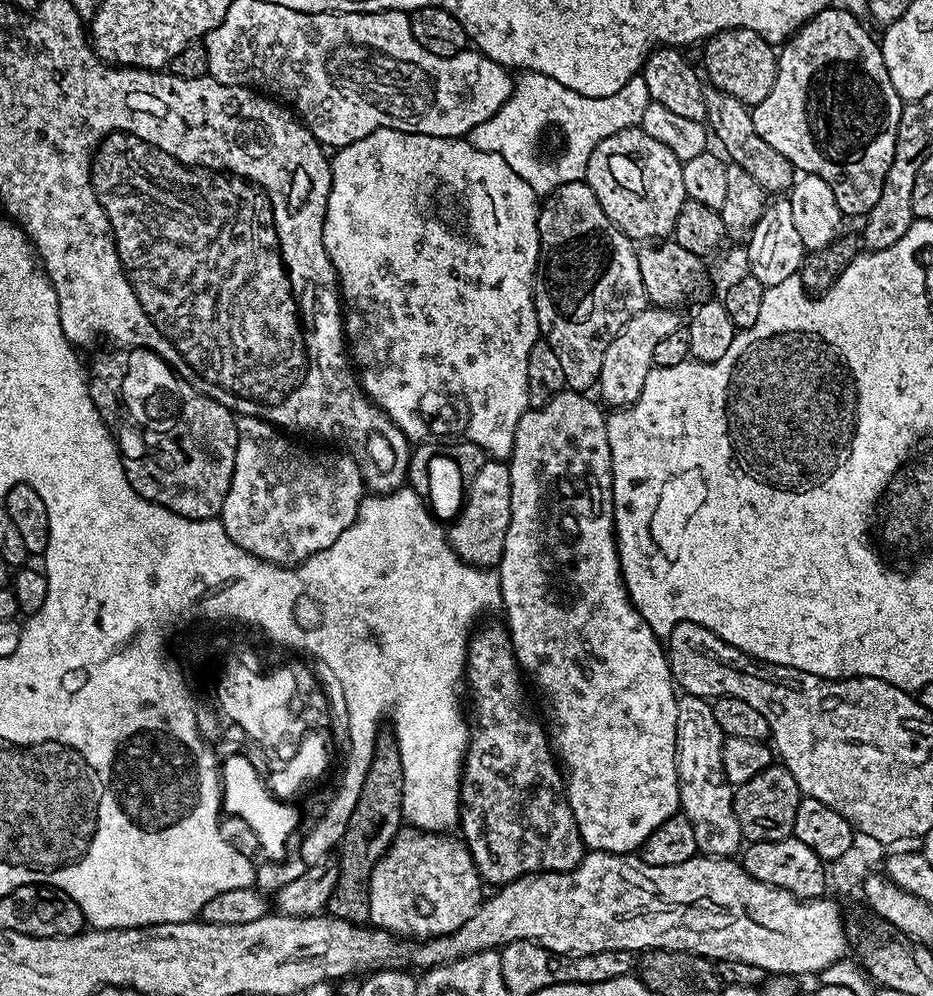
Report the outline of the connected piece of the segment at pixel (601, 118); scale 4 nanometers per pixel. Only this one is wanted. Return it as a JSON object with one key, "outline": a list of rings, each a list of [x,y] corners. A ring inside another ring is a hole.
{"outline":[[[521,71],[515,77],[512,96],[493,115],[494,119],[502,122],[508,122],[508,116],[512,116],[514,132],[520,132],[520,136],[516,136],[518,140],[510,144],[488,142],[484,144],[484,150],[498,153],[510,170],[514,170],[514,174],[518,174],[518,178],[522,178],[522,182],[526,182],[537,197],[543,198],[566,182],[584,180],[588,174],[590,154],[594,154],[598,142],[610,138],[610,134],[637,127],[650,103],[650,90],[640,74],[632,76],[630,82],[618,90],[618,94],[590,98],[562,86],[562,82],[541,72]],[[548,128],[557,128],[564,139],[564,152],[558,153],[553,160],[547,160],[540,153],[540,139],[547,134]]]}

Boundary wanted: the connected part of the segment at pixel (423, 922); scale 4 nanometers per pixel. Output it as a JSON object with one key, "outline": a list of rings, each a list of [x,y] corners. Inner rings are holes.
{"outline":[[[404,830],[392,841],[370,874],[368,920],[375,927],[416,936],[408,938],[439,938],[470,922],[482,903],[480,872],[463,839],[448,835]]]}

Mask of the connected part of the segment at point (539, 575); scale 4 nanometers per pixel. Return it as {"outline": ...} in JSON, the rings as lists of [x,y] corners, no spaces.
{"outline":[[[565,390],[559,392],[554,398],[550,398],[550,402],[546,402],[541,408],[529,407],[528,411],[522,414],[522,418],[518,422],[516,433],[514,434],[512,454],[507,461],[507,466],[510,470],[510,526],[506,530],[506,542],[504,543],[502,558],[498,565],[498,579],[500,582],[502,612],[504,608],[505,614],[508,615],[506,627],[509,638],[512,640],[513,654],[516,656],[519,667],[526,673],[527,679],[529,681],[532,679],[533,682],[540,687],[540,692],[544,695],[545,702],[548,703],[548,720],[546,716],[548,739],[551,743],[553,753],[555,753],[559,763],[562,765],[562,775],[566,781],[566,791],[568,794],[568,805],[574,814],[574,822],[578,826],[580,836],[584,839],[585,849],[593,852],[632,854],[644,845],[646,838],[650,838],[650,834],[654,834],[654,830],[658,830],[658,826],[662,826],[662,822],[666,822],[666,818],[677,815],[680,806],[680,775],[676,772],[676,719],[678,718],[676,701],[678,699],[678,692],[674,687],[672,669],[668,666],[665,645],[662,643],[661,637],[656,636],[654,630],[650,630],[650,626],[642,618],[642,614],[632,605],[632,597],[628,595],[628,587],[624,584],[624,575],[620,572],[620,555],[616,552],[616,530],[612,523],[612,463],[610,462],[611,452],[608,442],[608,420],[606,419],[605,409],[601,407],[595,399],[592,401],[590,397],[591,395],[582,392]]]}

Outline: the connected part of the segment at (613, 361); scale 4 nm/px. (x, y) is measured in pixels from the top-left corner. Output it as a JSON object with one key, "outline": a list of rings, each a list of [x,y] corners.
{"outline":[[[649,306],[634,318],[630,318],[630,322],[626,322],[624,329],[614,338],[614,342],[610,342],[602,358],[602,370],[598,381],[598,393],[600,392],[601,396],[599,399],[612,410],[627,408],[633,404],[641,396],[646,374],[650,374],[654,367],[654,346],[658,346],[658,342],[662,342],[666,334],[674,334],[681,331],[681,328],[682,320],[680,324],[680,316],[672,308]]]}

